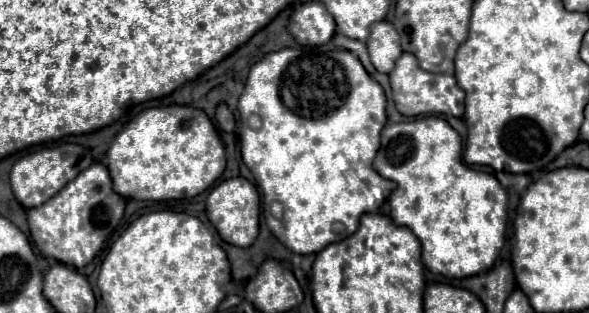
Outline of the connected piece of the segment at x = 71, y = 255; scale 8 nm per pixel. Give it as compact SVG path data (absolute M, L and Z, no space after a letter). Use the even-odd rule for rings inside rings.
M92 163L86 171L80 171L78 177L72 179L58 195L48 199L40 207L28 209L28 227L30 227L32 241L42 255L80 269L80 267L88 265L96 257L96 253L104 247L108 235L116 229L116 225L120 223L120 219L124 215L124 205L126 205L126 199L122 195L114 193L112 179L110 179L106 167L102 163Z

